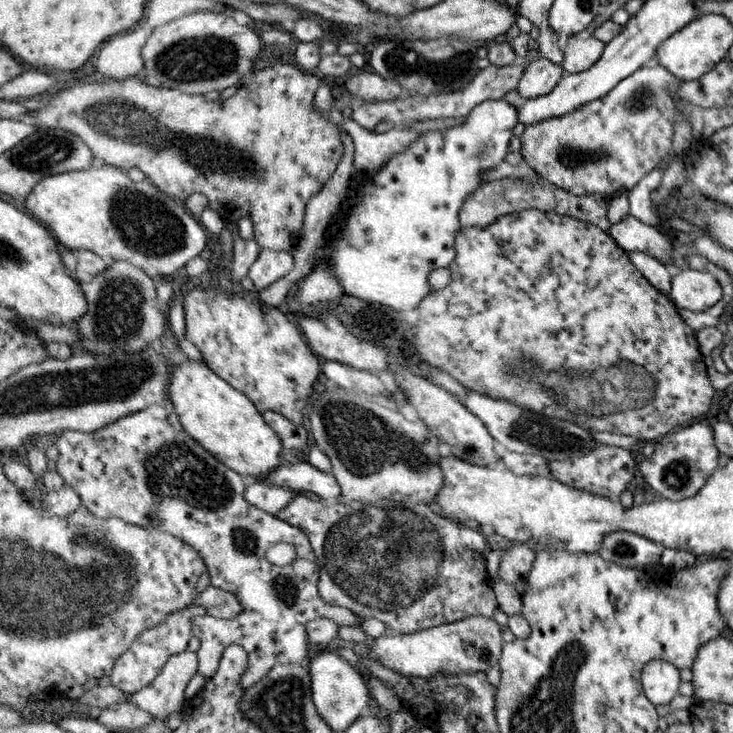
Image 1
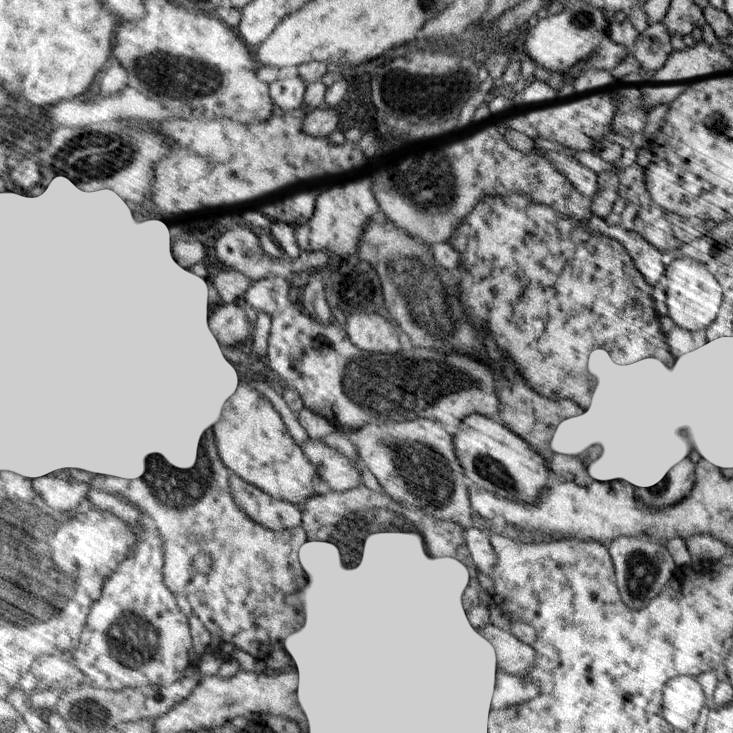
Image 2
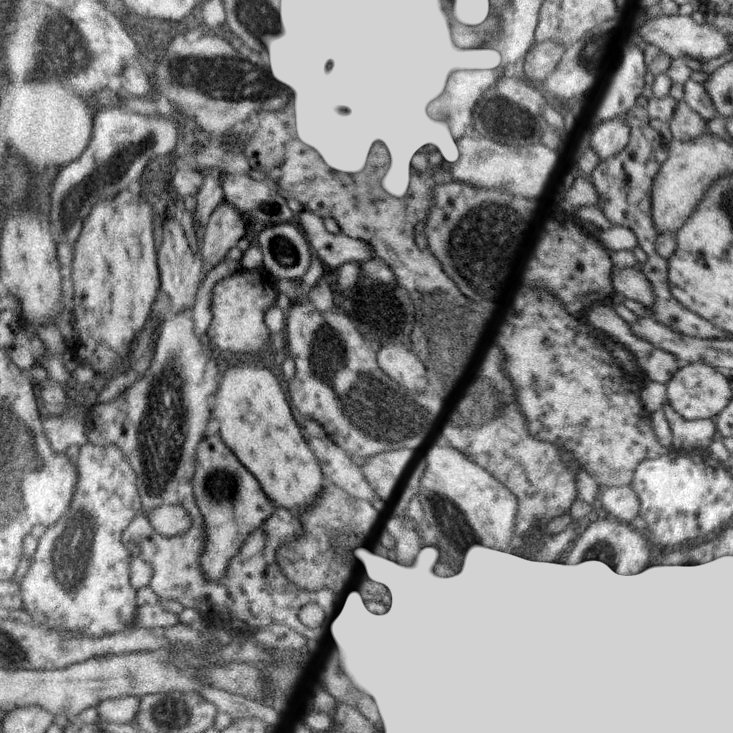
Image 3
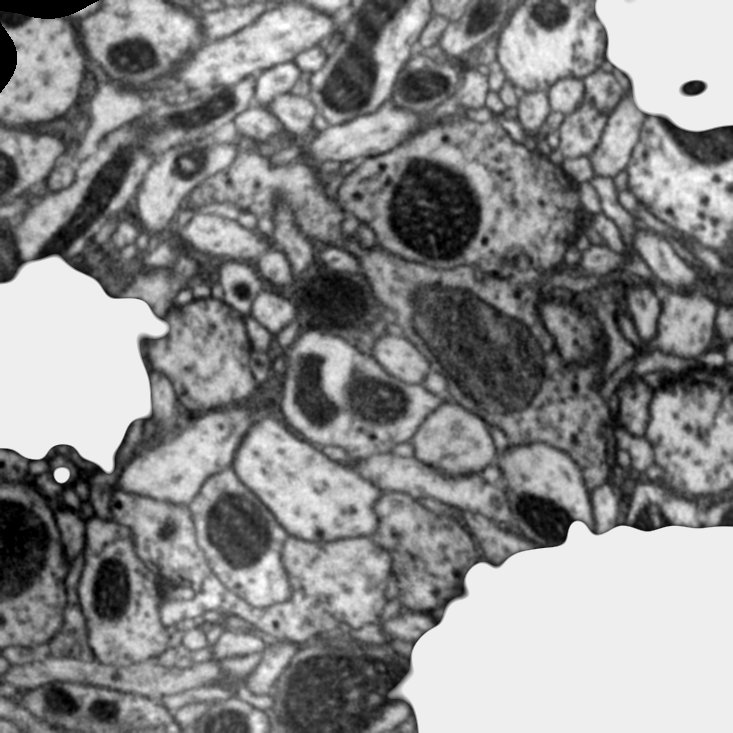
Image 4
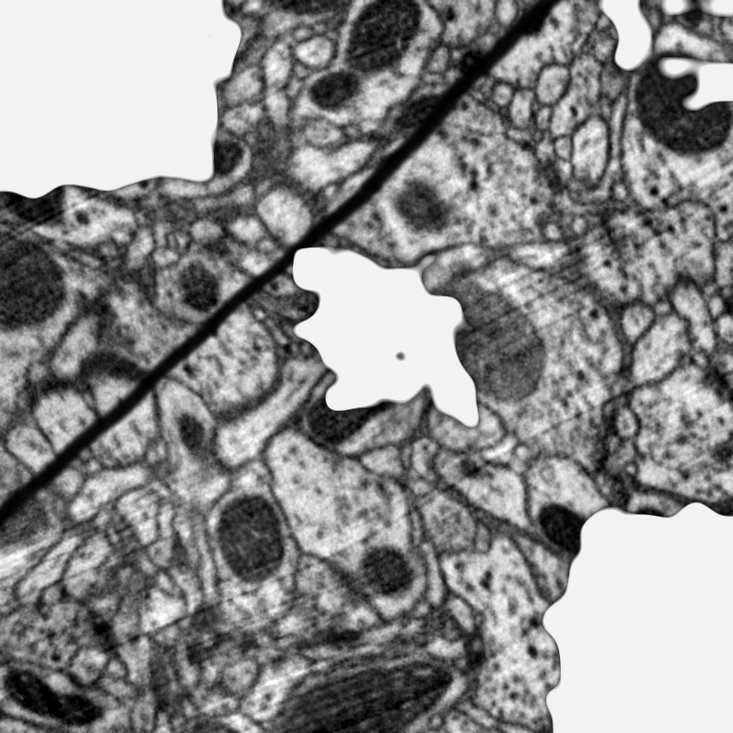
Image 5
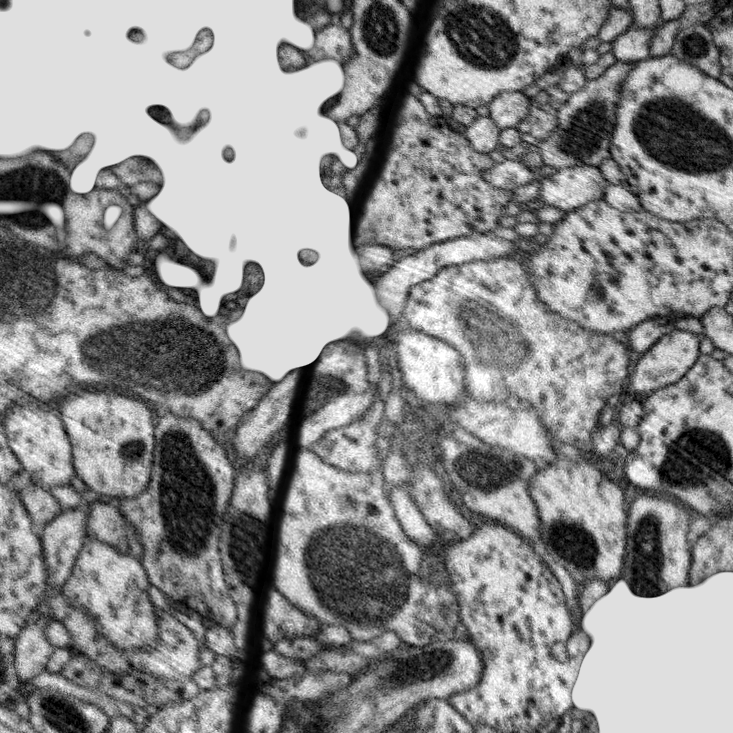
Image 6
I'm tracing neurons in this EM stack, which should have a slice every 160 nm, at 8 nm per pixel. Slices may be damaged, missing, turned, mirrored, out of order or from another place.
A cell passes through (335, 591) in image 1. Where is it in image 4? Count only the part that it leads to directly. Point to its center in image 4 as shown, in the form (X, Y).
(435, 556)

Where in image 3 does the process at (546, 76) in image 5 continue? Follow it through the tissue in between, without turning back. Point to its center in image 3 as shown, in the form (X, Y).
(615, 136)

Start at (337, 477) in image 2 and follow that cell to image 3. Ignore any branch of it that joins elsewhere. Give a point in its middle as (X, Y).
(338, 469)

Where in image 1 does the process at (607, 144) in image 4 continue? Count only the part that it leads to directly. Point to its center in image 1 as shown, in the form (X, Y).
(689, 54)

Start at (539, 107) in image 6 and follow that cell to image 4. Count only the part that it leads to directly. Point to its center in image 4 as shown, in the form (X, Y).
(579, 136)

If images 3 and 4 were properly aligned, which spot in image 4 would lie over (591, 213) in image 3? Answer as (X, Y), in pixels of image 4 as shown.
(563, 151)

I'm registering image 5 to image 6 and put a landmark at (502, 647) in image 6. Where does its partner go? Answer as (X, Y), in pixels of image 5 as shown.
(524, 653)

